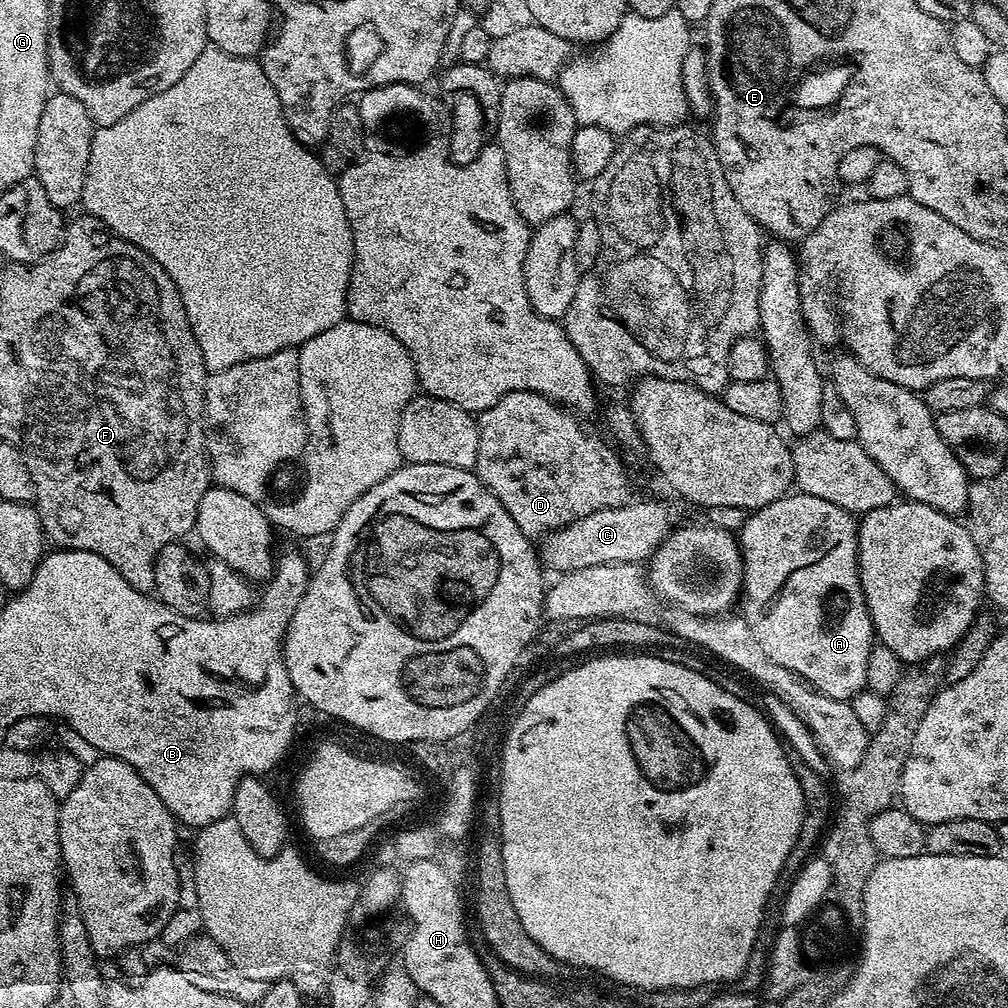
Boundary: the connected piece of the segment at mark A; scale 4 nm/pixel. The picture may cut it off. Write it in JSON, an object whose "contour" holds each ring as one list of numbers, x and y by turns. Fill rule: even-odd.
{"contour":[[796,490,770,502,770,506,755,509,749,515,748,521,740,527,738,533,740,556,744,559,744,586,742,589,744,612,742,611,742,619,750,626,750,630,754,634,754,642,758,642,758,646,762,646,766,658,778,662,778,666,786,666,786,670,798,674,802,680,818,689,822,694,847,701,851,701,852,697,859,692,865,691,866,662,870,662,870,650,874,647,872,619,868,613,866,598,862,594,860,585,857,527,857,517,851,512,842,510,842,506,834,506,834,502,826,502,826,498,814,498,810,494]]}

